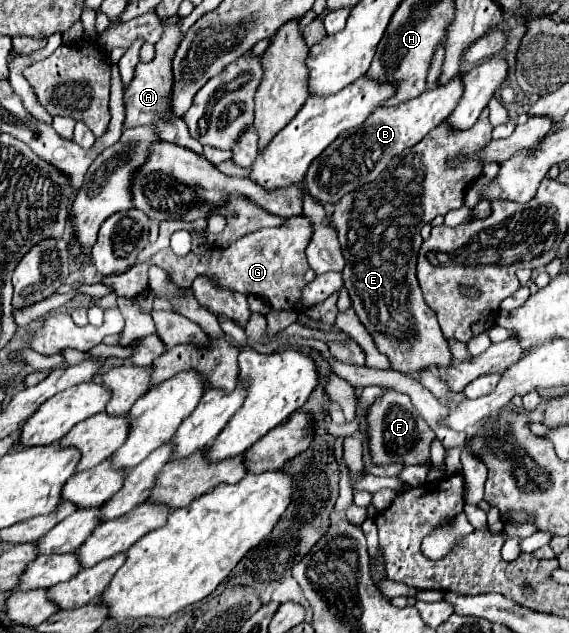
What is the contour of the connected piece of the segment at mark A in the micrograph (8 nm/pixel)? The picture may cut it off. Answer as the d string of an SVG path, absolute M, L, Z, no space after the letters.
M168 16L162 20L162 38L154 44L156 56L150 62L138 64L136 66L136 74L134 80L130 82L126 96L124 96L124 104L126 104L126 120L124 126L126 128L134 128L134 126L156 126L158 128L158 138L164 142L174 142L178 146L186 146L198 154L202 154L202 144L196 142L190 132L188 126L182 118L174 116L174 108L172 108L172 86L174 86L174 76L172 76L172 60L176 54L176 48L180 44L180 16Z

